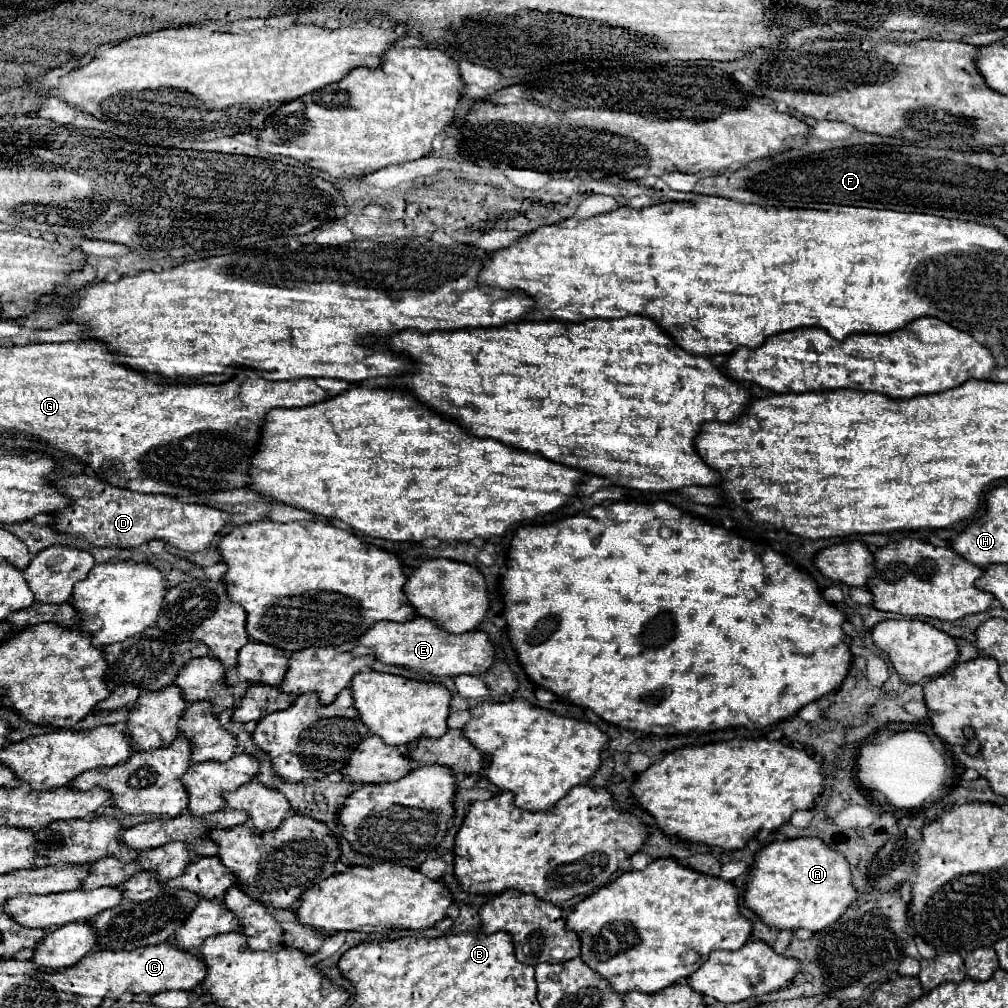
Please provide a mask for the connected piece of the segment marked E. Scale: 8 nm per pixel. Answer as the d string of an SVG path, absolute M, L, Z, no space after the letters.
M412 618L404 624L398 622L378 622L372 624L350 650L352 656L374 656L382 664L402 666L416 674L432 676L460 676L460 674L482 674L492 666L494 648L484 632L472 630L464 636L448 636L440 628L432 628L428 620Z

